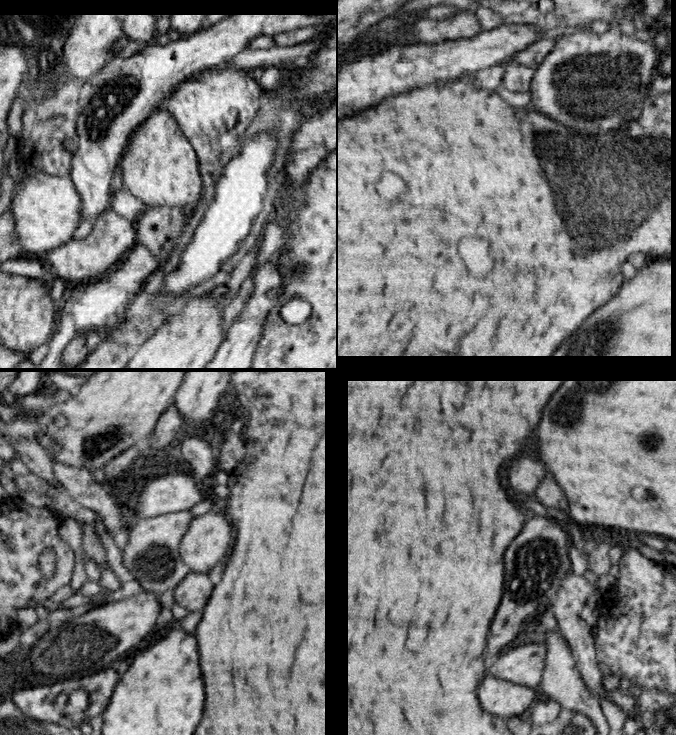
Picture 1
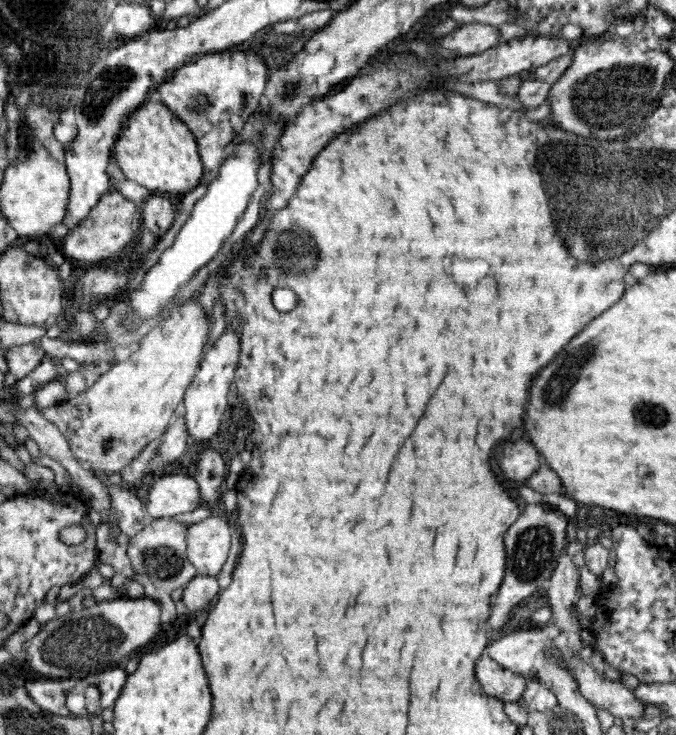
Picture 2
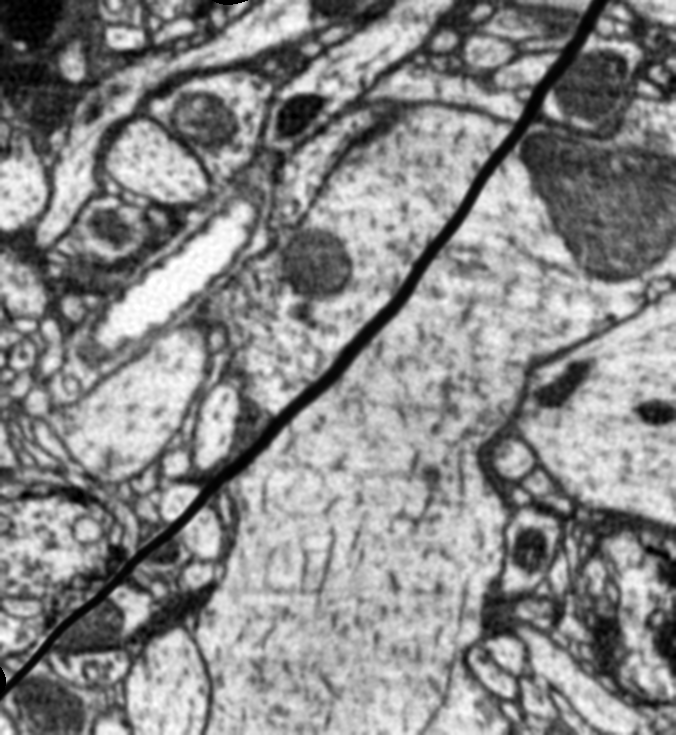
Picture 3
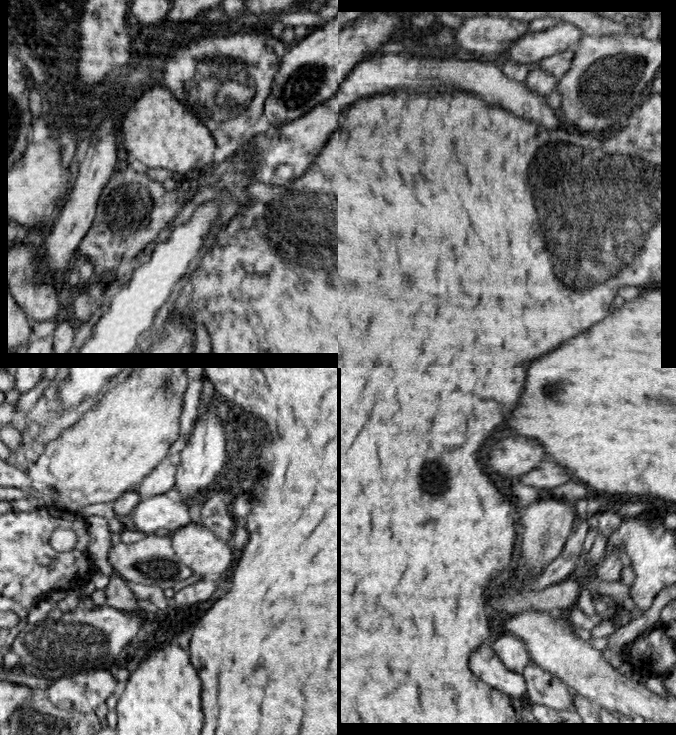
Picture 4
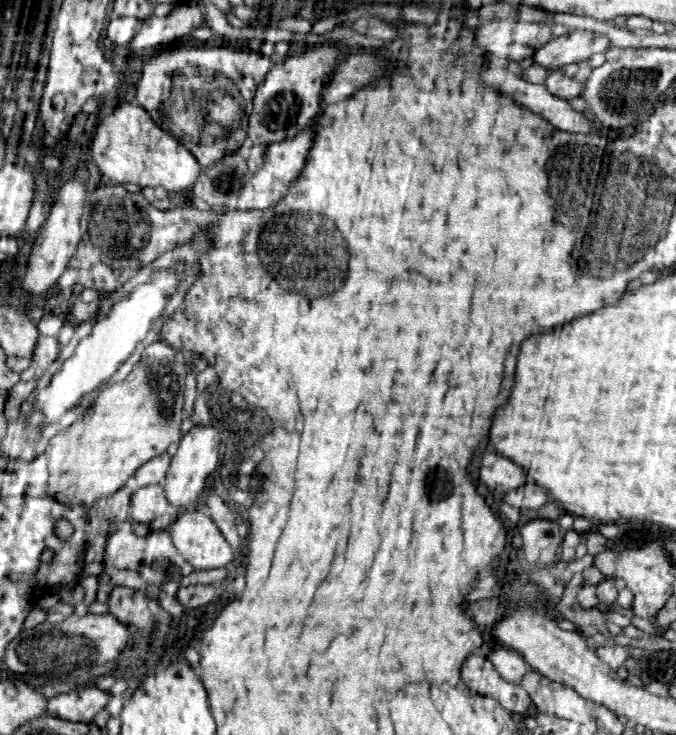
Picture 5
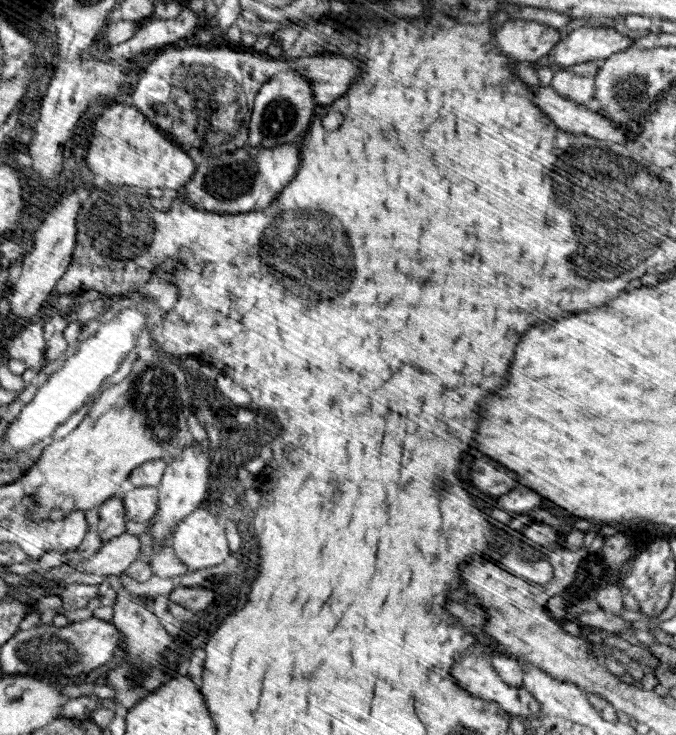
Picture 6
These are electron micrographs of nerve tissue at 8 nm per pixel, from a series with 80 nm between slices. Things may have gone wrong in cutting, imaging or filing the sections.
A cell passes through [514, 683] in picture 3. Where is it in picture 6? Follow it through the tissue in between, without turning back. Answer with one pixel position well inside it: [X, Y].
[473, 673]

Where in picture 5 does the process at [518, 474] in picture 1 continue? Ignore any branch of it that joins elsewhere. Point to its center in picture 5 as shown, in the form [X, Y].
[496, 471]

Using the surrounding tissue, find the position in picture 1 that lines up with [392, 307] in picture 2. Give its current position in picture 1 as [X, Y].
[402, 290]

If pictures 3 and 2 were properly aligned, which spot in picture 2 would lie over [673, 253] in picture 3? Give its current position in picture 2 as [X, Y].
[659, 240]

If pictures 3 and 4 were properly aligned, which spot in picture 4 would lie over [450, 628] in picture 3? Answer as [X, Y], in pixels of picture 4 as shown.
[460, 633]

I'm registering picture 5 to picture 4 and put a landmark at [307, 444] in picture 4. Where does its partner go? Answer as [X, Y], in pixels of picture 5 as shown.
[305, 433]

